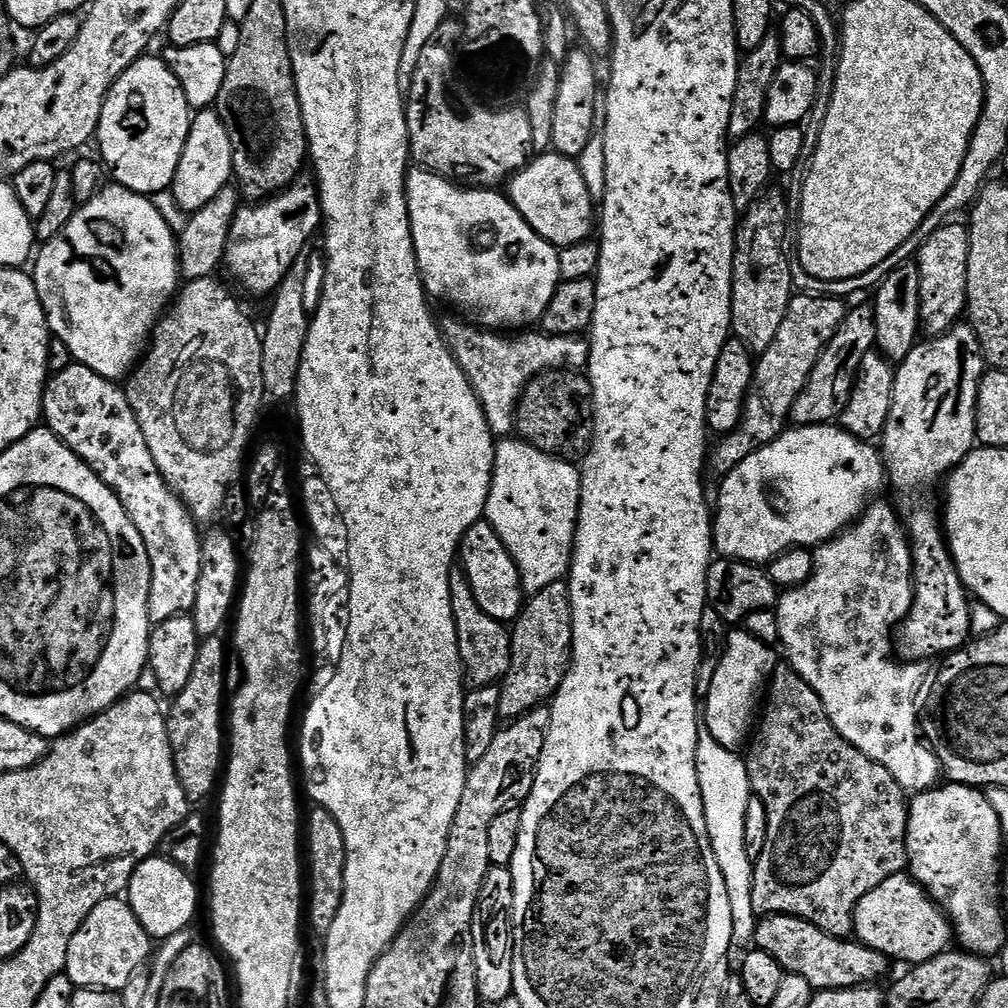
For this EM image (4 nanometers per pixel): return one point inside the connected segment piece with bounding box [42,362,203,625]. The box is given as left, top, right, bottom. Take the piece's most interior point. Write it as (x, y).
(91, 415)

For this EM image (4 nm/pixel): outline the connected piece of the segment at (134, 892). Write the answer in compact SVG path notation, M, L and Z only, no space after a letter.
M153 854L134 870L134 874L128 877L128 891L126 899L129 906L134 910L134 914L138 918L138 922L142 922L142 930L146 930L146 934L152 937L153 941L159 942L170 938L170 934L178 934L179 932L189 931L193 926L192 919L196 916L196 907L201 907L202 892L196 889L196 884L192 881L193 877L186 870L182 870L173 861L165 858L160 854Z

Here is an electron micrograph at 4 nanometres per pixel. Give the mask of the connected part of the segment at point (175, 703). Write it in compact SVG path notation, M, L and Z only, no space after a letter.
M223 635L203 637L200 641L198 658L194 658L194 674L190 674L190 682L171 701L172 709L167 709L168 737L170 750L174 758L174 770L178 774L178 782L182 782L182 790L189 802L204 800L215 793L218 781L222 776L222 761L226 756L226 696L224 700L224 667L228 664L228 652L224 649Z

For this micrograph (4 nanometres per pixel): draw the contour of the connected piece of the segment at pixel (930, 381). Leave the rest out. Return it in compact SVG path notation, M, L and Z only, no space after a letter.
M957 326L942 336L917 343L916 347L910 350L908 357L899 361L895 369L890 418L886 418L882 433L882 459L890 477L890 488L892 484L897 498L900 499L898 512L912 545L912 611L906 619L900 621L894 632L894 652L904 662L929 662L928 660L934 659L935 656L944 658L957 648L963 648L970 640L970 593L964 587L956 563L952 560L952 551L948 548L938 504L932 501L932 487L939 482L940 476L941 480L947 477L953 468L958 467L974 451L974 445L977 443L976 399L985 371L984 351L980 349L976 332L970 326Z

